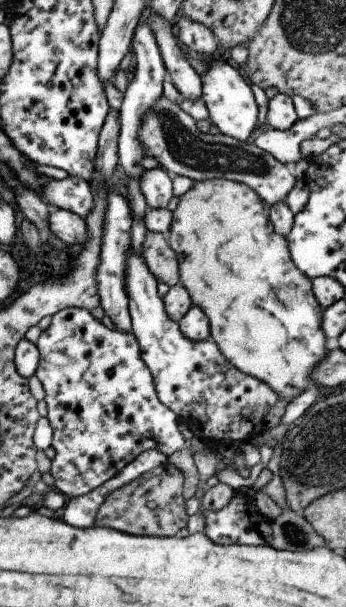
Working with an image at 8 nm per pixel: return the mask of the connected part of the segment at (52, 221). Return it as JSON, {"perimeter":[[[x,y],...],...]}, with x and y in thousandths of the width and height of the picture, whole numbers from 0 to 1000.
{"perimeter":[[[176,343],[145,346],[136,371],[145,384],[171,390],[194,404],[228,400],[243,405],[254,392],[246,362],[199,346]]]}

